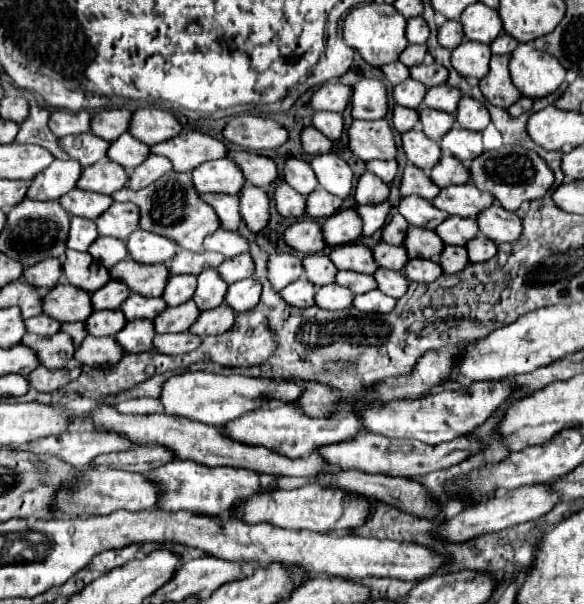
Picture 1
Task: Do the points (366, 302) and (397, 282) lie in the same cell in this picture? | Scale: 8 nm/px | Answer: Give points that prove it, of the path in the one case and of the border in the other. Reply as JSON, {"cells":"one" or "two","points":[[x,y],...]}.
{"cells":"two","points":[[377,288],[380,291],[382,291],[382,293],[388,295],[388,297],[397,300]]}

